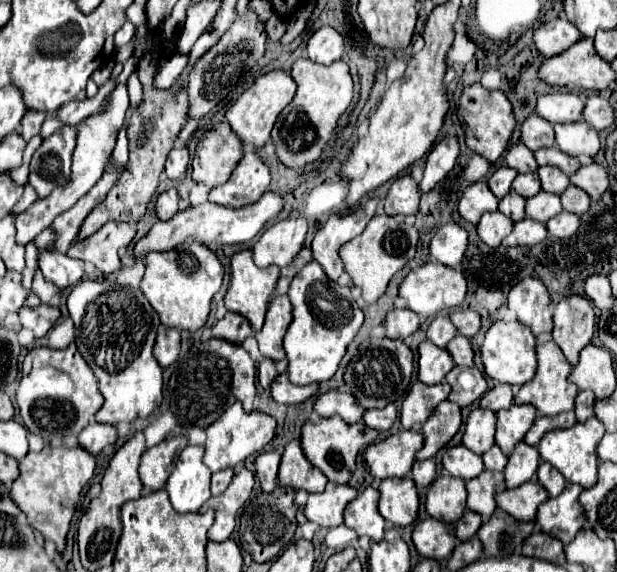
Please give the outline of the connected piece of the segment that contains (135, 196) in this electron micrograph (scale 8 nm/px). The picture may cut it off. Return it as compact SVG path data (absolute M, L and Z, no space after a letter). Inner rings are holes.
M148 50L148 54L142 58L138 66L138 78L144 86L144 104L128 118L128 140L130 140L130 160L126 164L126 170L122 172L122 178L114 184L110 194L102 204L98 204L88 218L84 220L78 238L86 238L100 230L106 222L110 220L124 220L124 222L138 222L144 212L148 202L152 200L156 186L158 186L158 176L164 172L164 162L168 158L168 152L174 148L174 142L178 138L178 132L182 124L186 122L186 112L188 112L188 96L186 90L180 90L178 94L170 94L168 90L156 90L152 88L152 76L158 68L160 60L160 50Z

